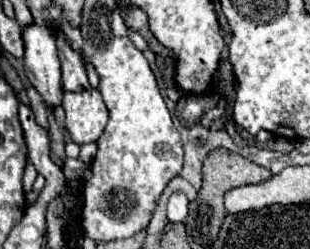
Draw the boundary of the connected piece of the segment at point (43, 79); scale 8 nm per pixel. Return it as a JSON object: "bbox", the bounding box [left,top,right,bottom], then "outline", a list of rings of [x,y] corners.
{"bbox":[22,25,64,109],"outline":[[[30,25],[22,31],[22,37],[26,77],[38,89],[44,103],[54,109],[62,103],[64,95],[54,33],[42,25]]]}

